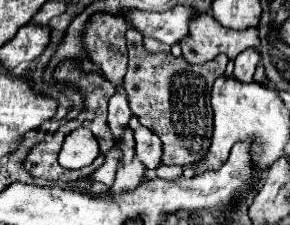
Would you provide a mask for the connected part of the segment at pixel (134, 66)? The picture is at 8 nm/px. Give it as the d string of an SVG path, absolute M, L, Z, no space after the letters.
M128 29L128 73L124 77L124 89L130 99L132 113L144 127L156 133L162 141L162 163L164 165L190 165L200 161L212 137L212 109L210 89L216 77L226 71L228 57L220 55L204 65L192 65L184 57L148 53L142 47L142 35L136 29Z

